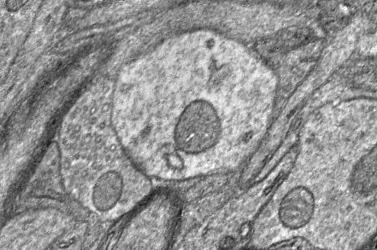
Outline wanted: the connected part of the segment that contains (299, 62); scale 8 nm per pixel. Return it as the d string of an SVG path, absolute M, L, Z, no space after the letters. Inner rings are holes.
M312 38L298 47L285 51L275 67L278 75L278 85L273 118L280 113L296 87L312 71L325 44L325 40Z

